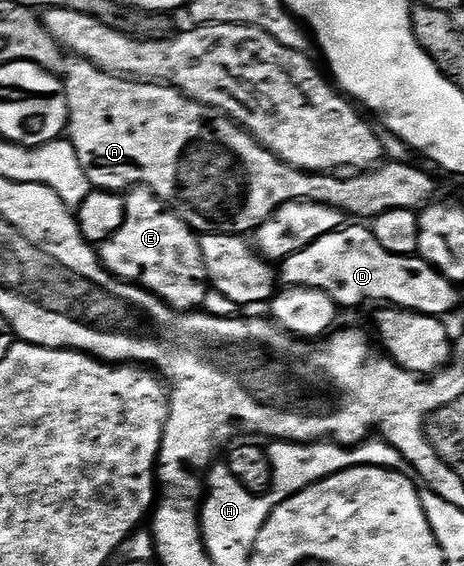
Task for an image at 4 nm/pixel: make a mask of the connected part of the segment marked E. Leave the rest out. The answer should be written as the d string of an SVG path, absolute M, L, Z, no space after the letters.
M135 188L126 195L125 218L113 237L98 247L99 259L108 272L156 294L174 310L200 309L209 289L199 247L200 235L152 190Z

